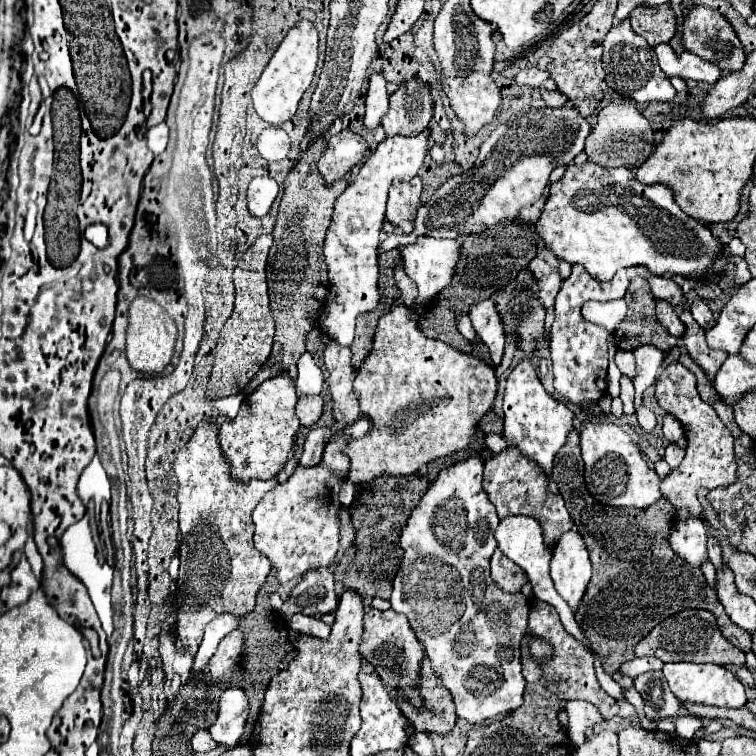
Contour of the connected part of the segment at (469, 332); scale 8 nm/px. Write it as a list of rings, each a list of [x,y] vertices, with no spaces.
[[[468,316],[458,318],[458,330],[460,330],[470,342],[476,342],[476,340],[478,340],[478,334],[474,332],[474,328],[472,328],[472,324],[470,324],[470,320],[468,320]]]

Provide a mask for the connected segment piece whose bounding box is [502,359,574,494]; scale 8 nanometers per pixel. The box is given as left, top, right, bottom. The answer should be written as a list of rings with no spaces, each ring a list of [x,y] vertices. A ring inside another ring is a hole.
[[[523,359],[510,373],[506,380],[506,394],[504,394],[504,440],[508,446],[518,448],[526,458],[532,462],[538,462],[542,472],[548,478],[548,490],[554,494],[560,494],[558,484],[552,480],[552,466],[554,456],[560,452],[562,444],[566,442],[566,436],[573,429],[574,414],[568,410],[566,404],[556,402],[540,384],[536,368],[532,362]],[[506,414],[518,414],[518,416],[506,416]]]

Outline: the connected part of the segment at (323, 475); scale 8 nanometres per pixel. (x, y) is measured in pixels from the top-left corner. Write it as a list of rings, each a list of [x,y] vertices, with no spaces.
[[[336,432],[326,444],[320,464],[314,468],[298,466],[286,482],[266,492],[252,512],[256,526],[254,542],[270,560],[272,568],[276,568],[276,578],[280,584],[286,584],[296,576],[304,576],[310,570],[328,568],[334,564],[340,540],[338,512],[342,508],[338,494],[350,472],[350,458],[344,454],[348,442],[352,442],[352,436]]]

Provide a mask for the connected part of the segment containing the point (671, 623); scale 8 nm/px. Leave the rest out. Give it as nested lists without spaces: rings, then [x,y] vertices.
[[[682,610],[662,620],[648,636],[634,646],[636,656],[656,656],[662,662],[712,662],[720,666],[744,666],[744,656],[730,656],[730,642],[722,636],[716,618],[708,610]]]

